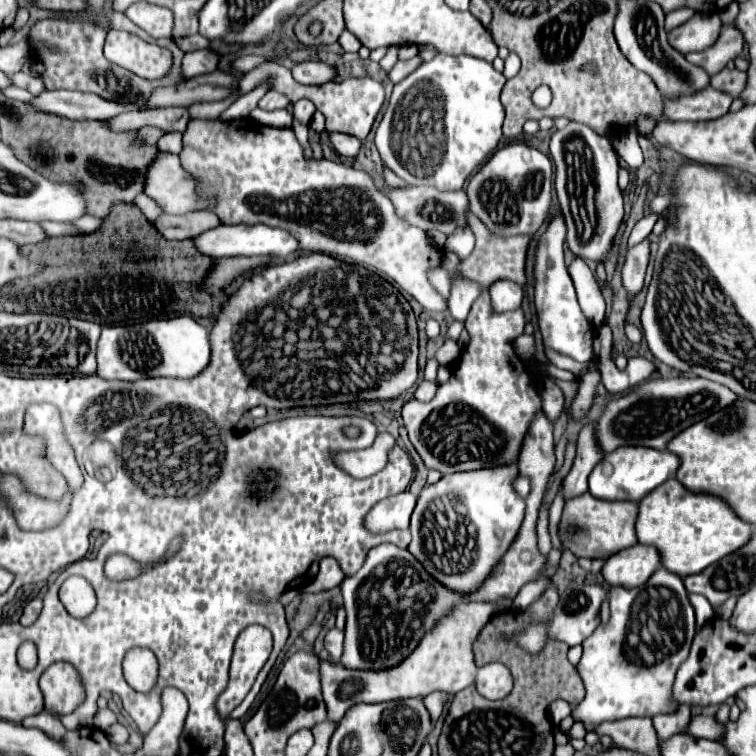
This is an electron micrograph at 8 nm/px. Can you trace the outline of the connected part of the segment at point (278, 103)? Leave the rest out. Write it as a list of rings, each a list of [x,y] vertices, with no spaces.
[[[270,90],[270,92],[266,92],[266,96],[258,102],[258,108],[262,108],[262,110],[276,110],[276,108],[286,108],[288,104],[290,104],[290,100],[288,100],[282,92]]]

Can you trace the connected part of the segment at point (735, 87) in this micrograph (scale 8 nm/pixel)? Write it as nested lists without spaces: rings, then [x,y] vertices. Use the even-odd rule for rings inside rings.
[[[724,68],[722,72],[714,74],[710,78],[710,84],[720,90],[720,92],[726,92],[730,94],[732,98],[740,98],[740,94],[744,92],[746,84],[748,84],[748,76],[746,72],[740,72],[740,70],[728,70]]]

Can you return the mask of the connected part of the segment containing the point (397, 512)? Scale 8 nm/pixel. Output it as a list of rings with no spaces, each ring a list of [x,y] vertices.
[[[408,490],[404,494],[390,496],[378,502],[366,516],[366,526],[372,532],[386,532],[392,528],[408,528],[412,510],[416,506],[416,496]]]

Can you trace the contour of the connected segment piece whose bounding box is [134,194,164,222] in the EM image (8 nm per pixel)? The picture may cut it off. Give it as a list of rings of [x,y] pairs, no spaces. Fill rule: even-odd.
[[[138,196],[136,200],[134,200],[134,204],[144,212],[144,216],[150,220],[150,222],[156,222],[162,214],[164,214],[164,210],[160,210],[160,206],[150,198],[150,196]]]

